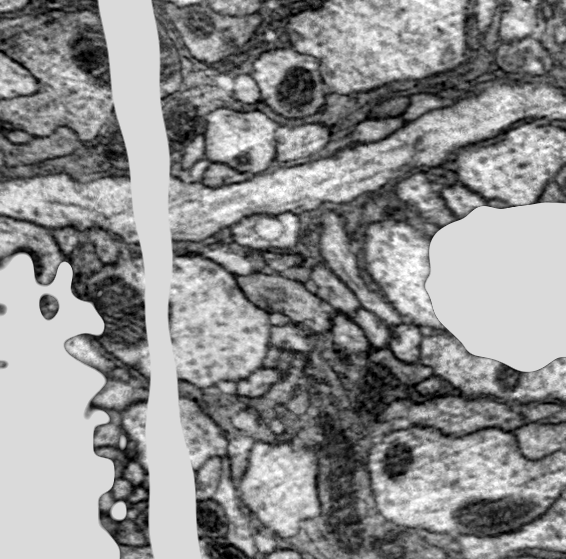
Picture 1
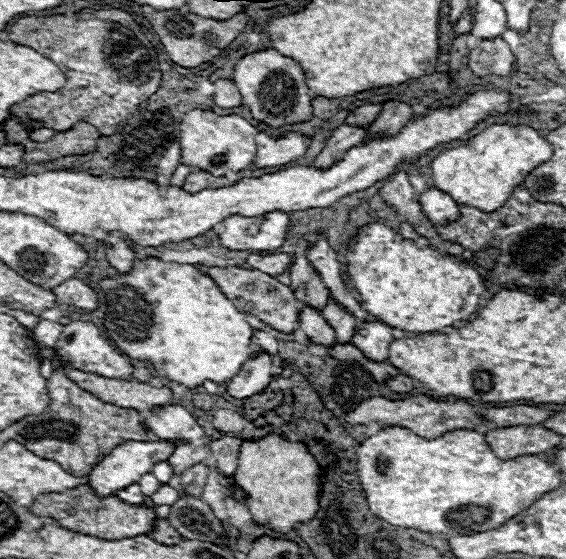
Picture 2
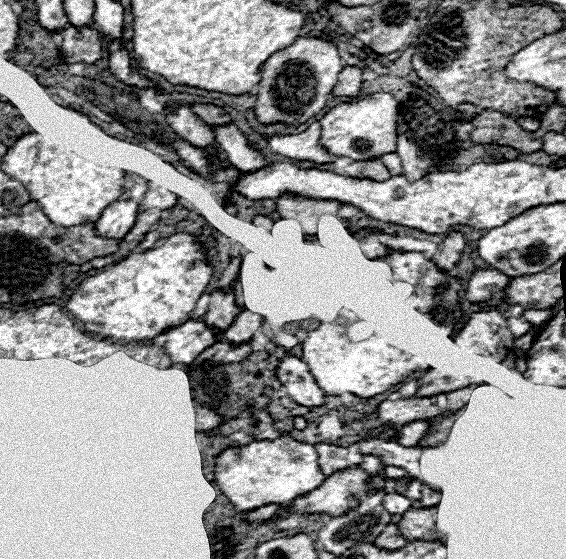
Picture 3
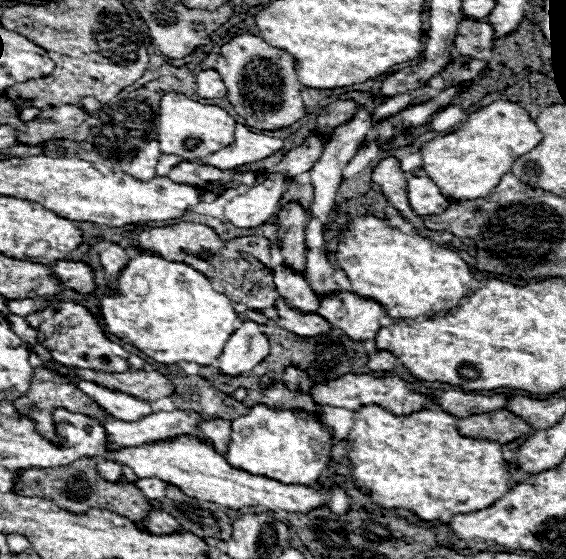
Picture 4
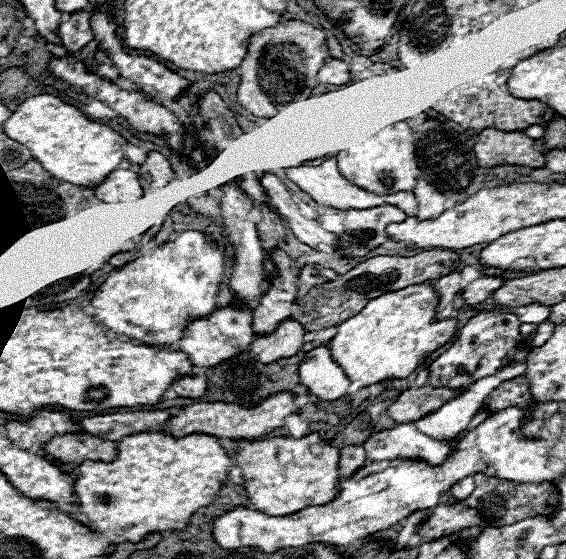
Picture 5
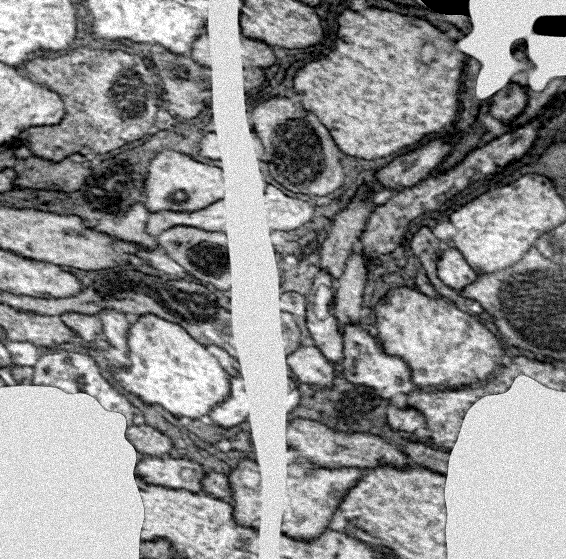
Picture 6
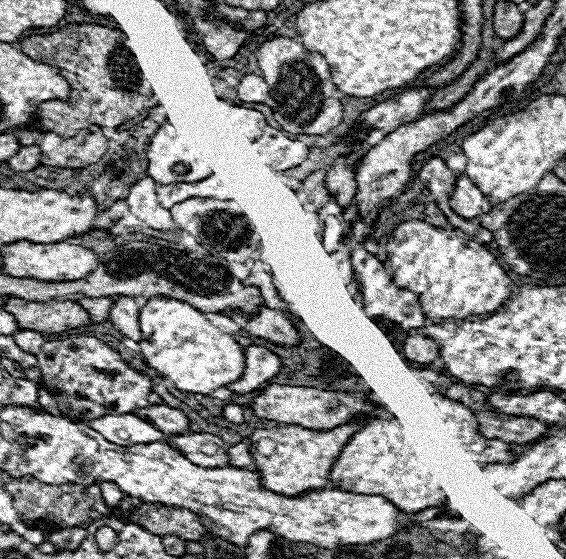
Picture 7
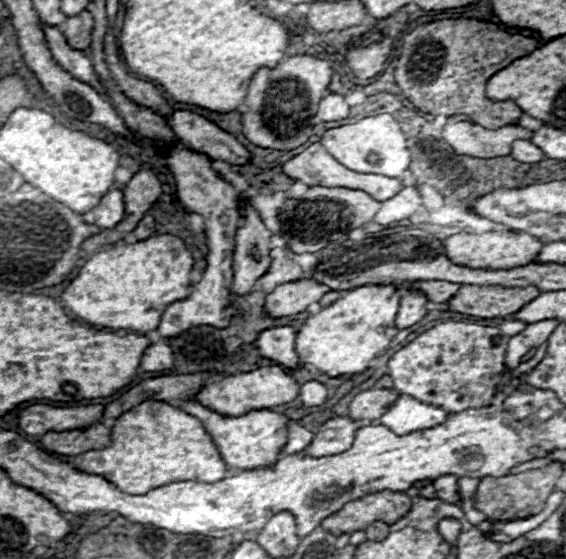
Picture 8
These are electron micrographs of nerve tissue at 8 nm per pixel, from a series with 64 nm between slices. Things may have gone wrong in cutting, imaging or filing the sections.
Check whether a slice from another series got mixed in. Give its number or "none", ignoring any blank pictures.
none

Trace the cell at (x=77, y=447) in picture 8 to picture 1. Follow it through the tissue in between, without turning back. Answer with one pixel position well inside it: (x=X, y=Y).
(x=538, y=441)

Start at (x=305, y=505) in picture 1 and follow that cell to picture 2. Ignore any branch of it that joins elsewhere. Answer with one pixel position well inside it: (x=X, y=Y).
(x=281, y=480)

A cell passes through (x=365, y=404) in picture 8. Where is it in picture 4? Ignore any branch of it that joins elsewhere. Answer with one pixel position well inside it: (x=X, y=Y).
(x=151, y=387)

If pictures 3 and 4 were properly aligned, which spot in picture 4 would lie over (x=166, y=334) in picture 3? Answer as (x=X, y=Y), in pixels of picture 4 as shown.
(x=376, y=314)

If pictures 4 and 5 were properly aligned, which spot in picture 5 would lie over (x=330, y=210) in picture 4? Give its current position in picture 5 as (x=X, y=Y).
(x=230, y=223)

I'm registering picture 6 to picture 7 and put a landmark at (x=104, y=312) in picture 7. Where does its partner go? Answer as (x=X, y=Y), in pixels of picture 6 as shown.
(x=99, y=331)

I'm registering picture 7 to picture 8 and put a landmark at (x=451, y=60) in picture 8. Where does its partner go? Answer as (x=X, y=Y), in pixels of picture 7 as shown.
(x=103, y=68)

